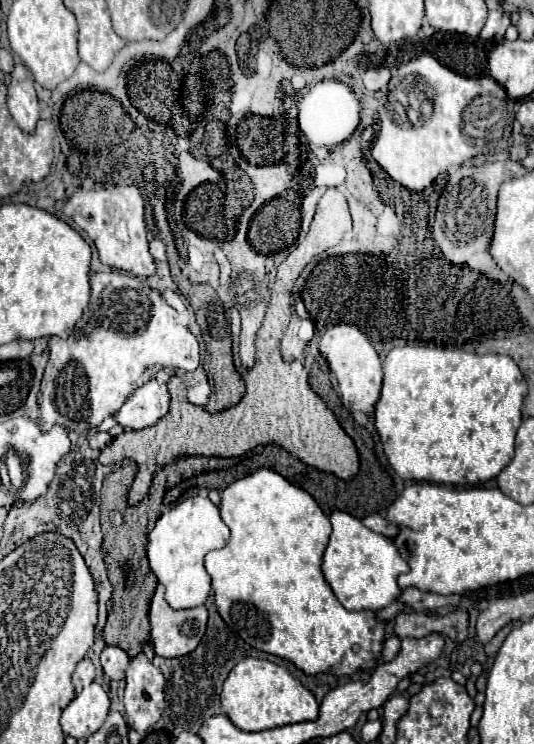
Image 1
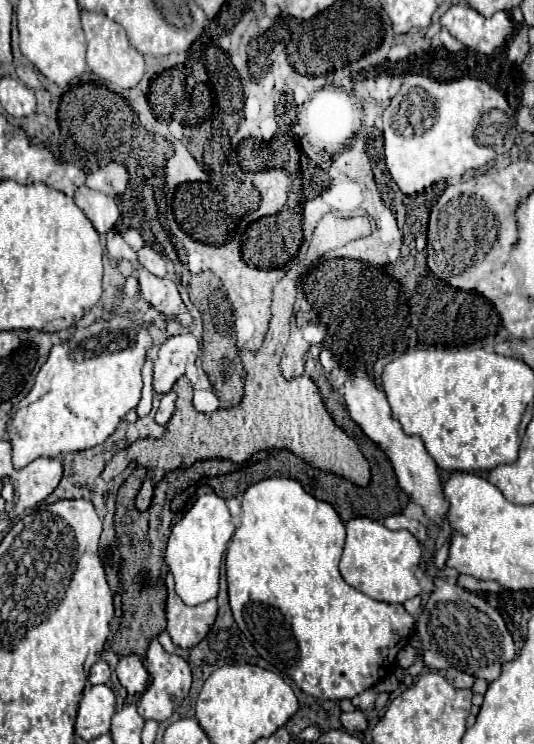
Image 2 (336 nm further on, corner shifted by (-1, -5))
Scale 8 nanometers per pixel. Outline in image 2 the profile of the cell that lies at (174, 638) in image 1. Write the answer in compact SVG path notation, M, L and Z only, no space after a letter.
M172 575L166 577L166 587L168 587L168 599L166 599L168 627L166 627L166 631L176 647L190 649L190 647L198 645L210 631L210 627L216 619L216 609L218 609L216 601L210 599L208 603L188 607L174 593Z

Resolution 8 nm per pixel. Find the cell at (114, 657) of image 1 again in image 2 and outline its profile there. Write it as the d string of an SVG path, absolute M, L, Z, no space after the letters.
M136 655L120 657L120 661L116 665L116 675L118 675L118 681L122 683L122 687L130 695L142 693L148 685L148 671L144 669L142 661Z

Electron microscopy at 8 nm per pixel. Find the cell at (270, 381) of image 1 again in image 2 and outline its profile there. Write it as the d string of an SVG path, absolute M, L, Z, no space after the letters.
M289 269L273 290L270 329L258 351L240 351L243 369L246 371L244 397L238 407L218 409L216 413L200 413L192 404L193 386L186 377L178 379L174 391L178 393L176 411L166 425L166 433L160 439L140 439L132 443L126 453L130 463L144 465L148 477L144 480L135 505L146 511L152 500L152 487L168 473L178 467L190 467L202 459L230 459L237 464L247 462L260 449L288 449L302 457L316 469L336 473L360 487L370 481L370 467L360 453L356 441L348 437L328 415L318 387L310 377L284 379L280 373L280 355L289 341L290 320L294 314L298 269Z

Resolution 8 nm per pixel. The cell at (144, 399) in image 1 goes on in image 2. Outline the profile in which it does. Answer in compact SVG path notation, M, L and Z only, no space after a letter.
M180 333L170 337L158 351L158 359L154 361L154 393L164 395L172 391L174 383L184 375L186 365L194 363L198 357L198 341L192 333Z

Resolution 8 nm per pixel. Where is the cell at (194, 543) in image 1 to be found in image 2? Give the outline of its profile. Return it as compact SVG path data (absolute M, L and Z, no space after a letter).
M206 493L196 499L192 509L172 527L168 537L168 547L164 561L174 575L176 595L184 601L184 605L200 605L218 595L218 579L220 565L230 537L234 535L234 521L228 513L226 501L216 493Z

